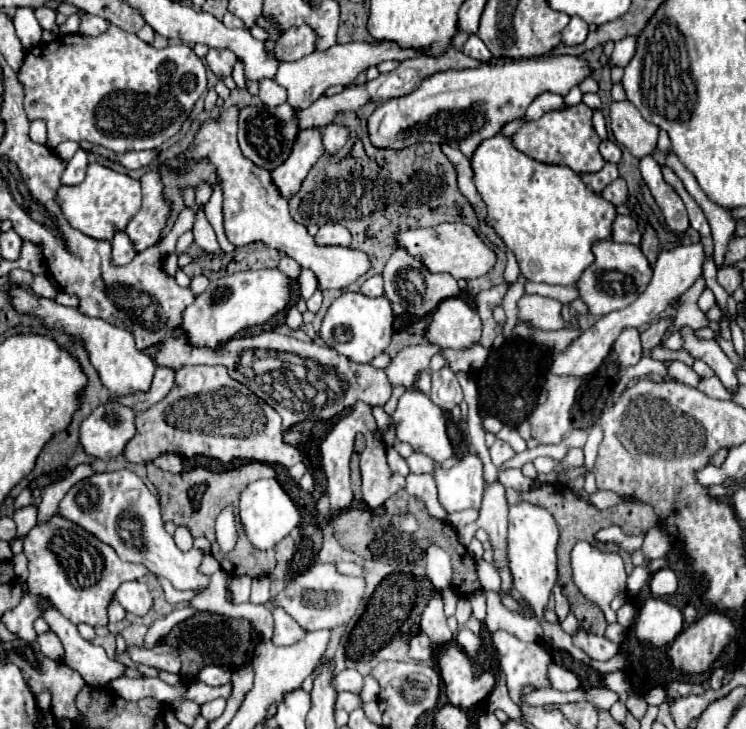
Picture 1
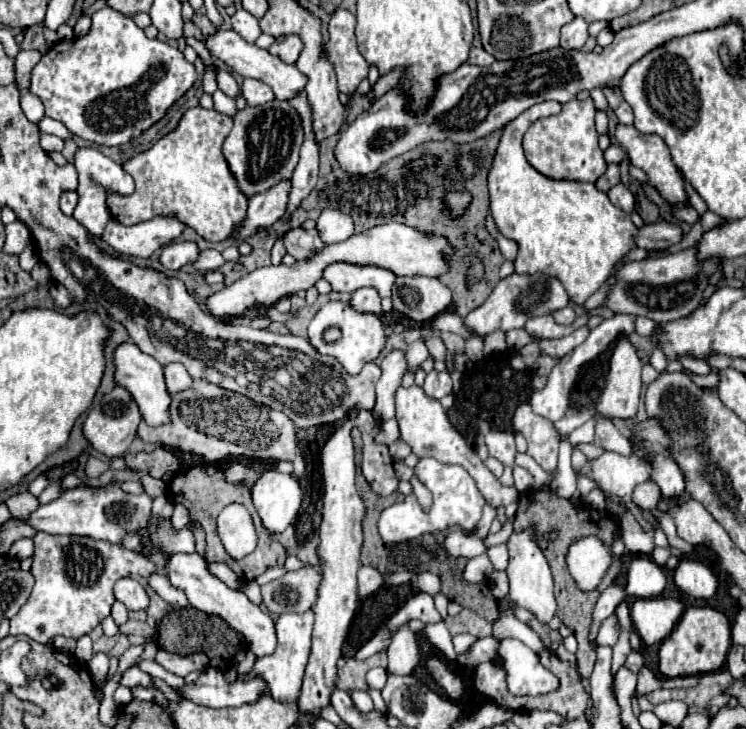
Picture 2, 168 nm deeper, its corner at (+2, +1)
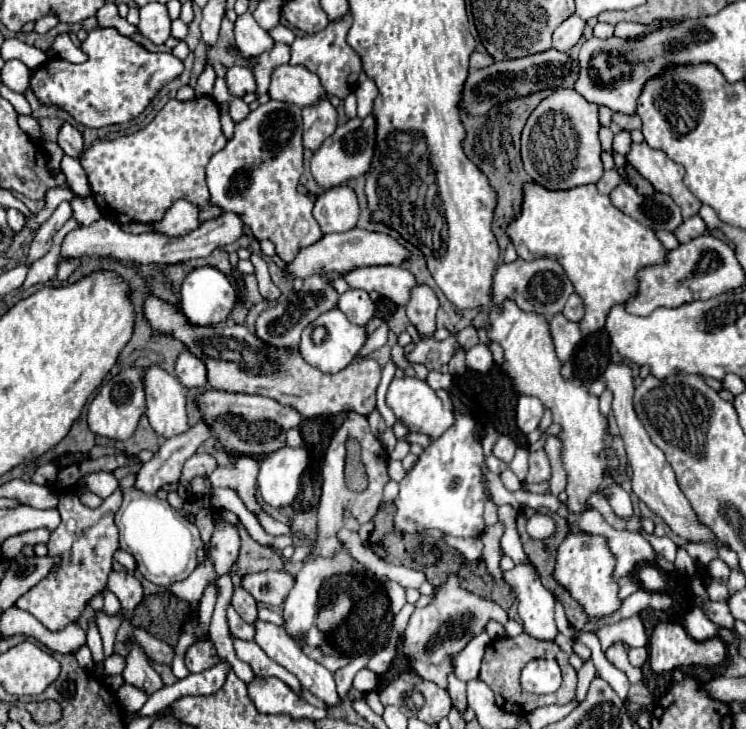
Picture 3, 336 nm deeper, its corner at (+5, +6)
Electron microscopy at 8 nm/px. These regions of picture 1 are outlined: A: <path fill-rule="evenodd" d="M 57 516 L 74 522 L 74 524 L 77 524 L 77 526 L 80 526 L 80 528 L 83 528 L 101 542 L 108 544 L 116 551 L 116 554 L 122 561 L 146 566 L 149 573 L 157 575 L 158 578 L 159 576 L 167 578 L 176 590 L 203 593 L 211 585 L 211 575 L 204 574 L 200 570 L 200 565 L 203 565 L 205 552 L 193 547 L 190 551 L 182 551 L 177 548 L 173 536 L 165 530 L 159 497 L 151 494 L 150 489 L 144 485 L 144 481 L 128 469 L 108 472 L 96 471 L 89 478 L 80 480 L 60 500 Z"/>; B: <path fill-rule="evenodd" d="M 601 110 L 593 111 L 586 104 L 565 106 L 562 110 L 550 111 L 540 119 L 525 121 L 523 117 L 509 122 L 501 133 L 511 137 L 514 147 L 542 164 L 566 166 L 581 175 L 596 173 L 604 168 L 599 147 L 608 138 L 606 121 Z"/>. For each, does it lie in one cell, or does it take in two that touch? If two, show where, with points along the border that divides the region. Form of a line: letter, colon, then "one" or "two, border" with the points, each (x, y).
A: one
B: two, border (593, 111), (592, 125), (595, 133), (601, 140)

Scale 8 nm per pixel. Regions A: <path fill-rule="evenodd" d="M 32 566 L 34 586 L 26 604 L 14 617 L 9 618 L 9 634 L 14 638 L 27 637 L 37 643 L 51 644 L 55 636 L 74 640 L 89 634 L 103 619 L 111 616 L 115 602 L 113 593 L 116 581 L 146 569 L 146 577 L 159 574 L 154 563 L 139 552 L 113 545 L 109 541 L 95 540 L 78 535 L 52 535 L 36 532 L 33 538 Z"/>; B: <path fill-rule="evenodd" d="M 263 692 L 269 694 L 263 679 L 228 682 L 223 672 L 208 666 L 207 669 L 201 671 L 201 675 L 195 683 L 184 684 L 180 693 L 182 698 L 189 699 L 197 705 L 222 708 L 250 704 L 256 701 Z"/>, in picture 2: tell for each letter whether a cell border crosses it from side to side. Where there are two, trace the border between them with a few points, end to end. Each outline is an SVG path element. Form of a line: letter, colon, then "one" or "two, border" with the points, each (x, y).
A: one
B: one

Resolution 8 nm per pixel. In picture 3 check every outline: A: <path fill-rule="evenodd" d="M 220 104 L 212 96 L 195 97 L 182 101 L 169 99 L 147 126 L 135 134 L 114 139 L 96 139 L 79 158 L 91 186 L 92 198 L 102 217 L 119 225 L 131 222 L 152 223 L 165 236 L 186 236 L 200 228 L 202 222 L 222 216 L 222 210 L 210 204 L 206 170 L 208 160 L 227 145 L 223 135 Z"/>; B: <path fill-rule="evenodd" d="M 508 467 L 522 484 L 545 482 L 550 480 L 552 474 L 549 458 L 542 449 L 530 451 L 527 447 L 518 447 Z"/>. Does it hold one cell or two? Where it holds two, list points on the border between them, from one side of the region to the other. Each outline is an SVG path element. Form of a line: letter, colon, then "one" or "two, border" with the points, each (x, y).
A: two, border (202, 221), (199, 218), (199, 209), (192, 202), (178, 199), (161, 219), (152, 223)
B: two, border (529, 450), (527, 466), (525, 482)

